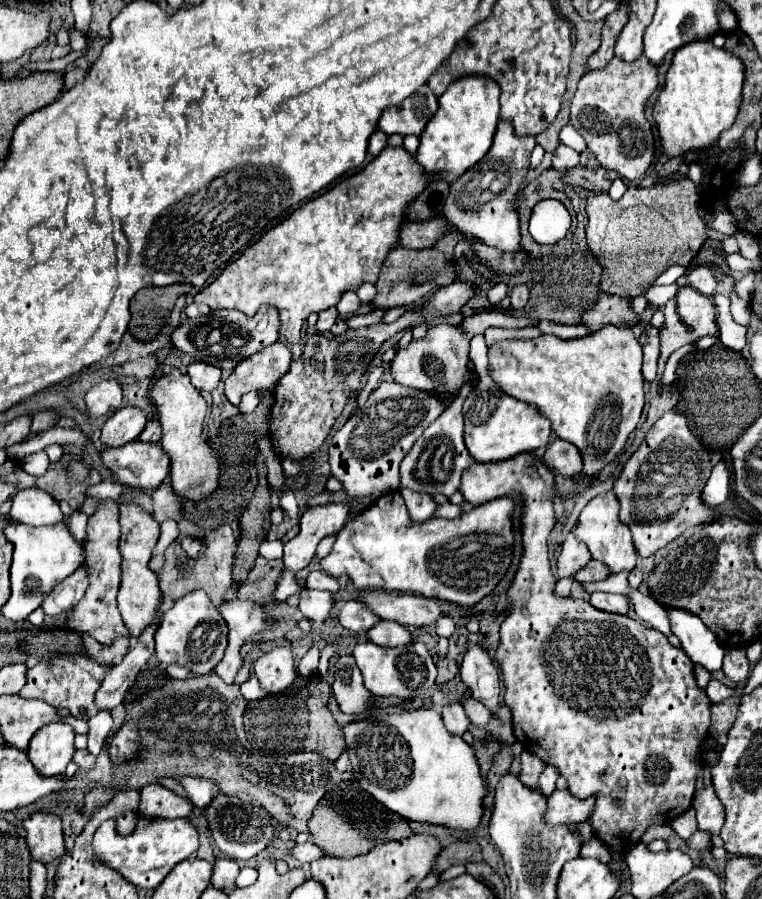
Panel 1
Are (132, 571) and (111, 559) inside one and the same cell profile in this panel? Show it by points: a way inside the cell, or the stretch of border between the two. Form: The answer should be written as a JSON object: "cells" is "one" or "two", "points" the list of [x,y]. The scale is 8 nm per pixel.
{"cells":"two","points":[[118,504],[120,524],[119,550],[122,556],[122,576],[117,602],[120,615],[131,633],[131,638]]}

